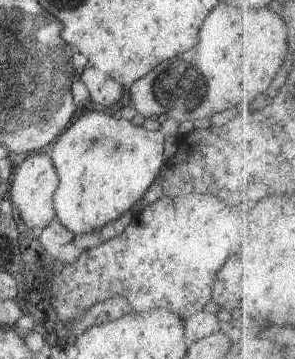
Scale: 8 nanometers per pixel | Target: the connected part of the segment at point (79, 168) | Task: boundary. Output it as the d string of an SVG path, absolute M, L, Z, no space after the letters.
M88 112L65 128L50 146L48 155L59 176L53 206L64 228L76 234L94 232L118 220L157 181L164 157L165 136L135 125L116 114Z

